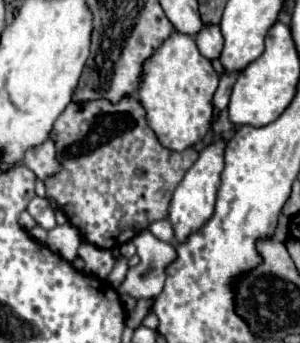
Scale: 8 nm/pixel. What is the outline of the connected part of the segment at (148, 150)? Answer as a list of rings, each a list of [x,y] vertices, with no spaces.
[[[126,95],[118,103],[112,103],[108,99],[80,103],[72,101],[56,119],[50,131],[50,139],[56,143],[56,159],[62,169],[56,173],[56,177],[48,177],[44,181],[46,197],[54,199],[56,207],[66,213],[68,221],[80,231],[84,243],[90,243],[100,249],[120,247],[122,243],[138,235],[142,229],[146,229],[150,223],[166,219],[168,203],[176,185],[198,159],[198,151],[192,147],[182,153],[164,149],[146,121],[144,107],[134,95]]]

